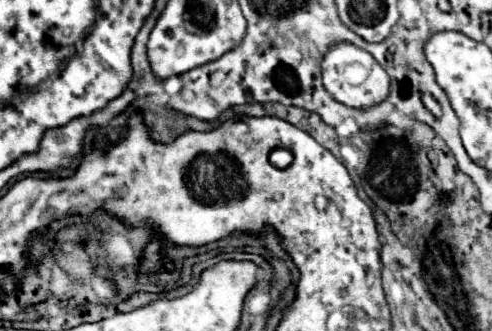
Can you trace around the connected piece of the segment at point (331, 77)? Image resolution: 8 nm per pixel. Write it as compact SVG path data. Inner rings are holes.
M347 41L335 43L327 49L323 61L321 61L321 75L325 89L339 101L349 107L365 109L371 105L381 103L389 95L389 77L385 77L385 71L381 65L369 57L367 51L357 49L355 45L349 45Z

